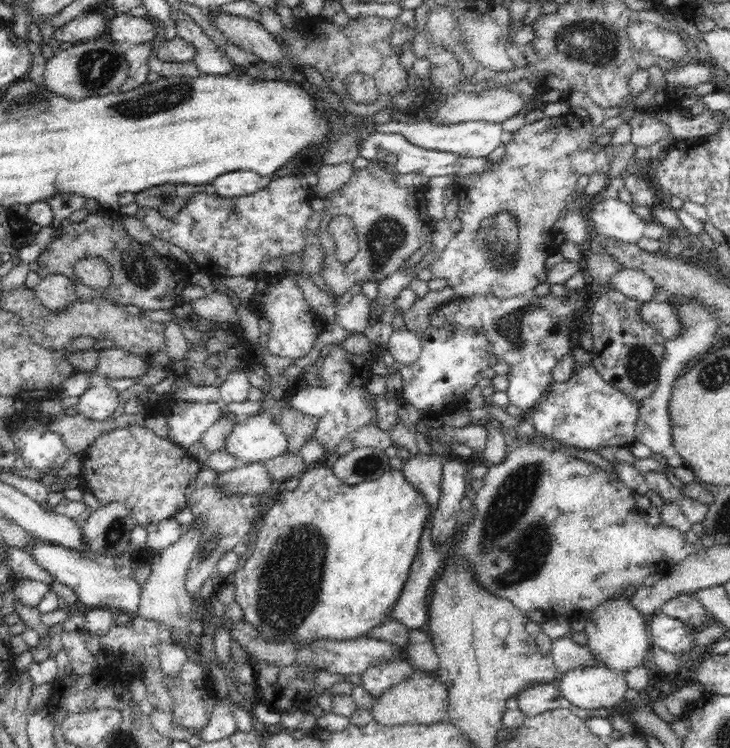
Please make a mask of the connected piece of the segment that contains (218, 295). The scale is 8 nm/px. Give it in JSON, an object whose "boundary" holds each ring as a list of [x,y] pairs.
{"boundary":[[[220,291],[207,294],[207,296],[192,300],[193,315],[218,324],[220,322],[230,322],[232,324],[239,322],[237,307],[240,304],[238,300],[232,301],[228,295]]]}

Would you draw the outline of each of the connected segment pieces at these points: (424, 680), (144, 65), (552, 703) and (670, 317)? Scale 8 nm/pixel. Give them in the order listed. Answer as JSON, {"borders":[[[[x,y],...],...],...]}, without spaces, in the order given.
{"borders":[[[[415,669],[410,678],[404,678],[402,682],[390,686],[376,699],[371,709],[373,720],[380,722],[382,726],[440,722],[447,716],[448,691],[442,677],[433,674],[433,671]]],[[[152,41],[141,45],[131,45],[125,51],[125,57],[129,64],[129,76],[126,83],[120,86],[120,91],[126,92],[138,86],[146,84],[150,72],[150,56],[155,54],[152,50]]],[[[556,682],[533,684],[521,690],[516,697],[518,709],[526,717],[536,716],[536,714],[554,709],[570,708],[570,703],[560,692]]],[[[650,300],[640,305],[642,322],[653,326],[665,340],[674,340],[680,336],[680,319],[677,317],[676,308],[667,302]]]]}

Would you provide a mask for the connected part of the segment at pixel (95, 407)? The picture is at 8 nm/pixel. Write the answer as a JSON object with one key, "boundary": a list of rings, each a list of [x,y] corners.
{"boundary":[[[106,384],[101,387],[90,386],[79,396],[78,403],[70,413],[89,421],[110,420],[122,403],[118,392]]]}

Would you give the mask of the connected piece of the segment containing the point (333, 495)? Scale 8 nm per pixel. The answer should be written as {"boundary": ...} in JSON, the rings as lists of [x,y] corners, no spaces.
{"boundary":[[[319,462],[299,475],[300,482],[296,489],[283,491],[274,505],[264,513],[257,539],[251,544],[252,554],[244,560],[244,566],[240,567],[234,574],[233,583],[235,601],[244,610],[243,620],[252,626],[257,626],[261,634],[266,638],[274,638],[277,642],[310,642],[314,638],[350,639],[366,637],[370,630],[386,622],[390,610],[394,608],[396,600],[400,598],[400,592],[404,588],[406,580],[409,579],[411,564],[418,554],[418,543],[421,534],[429,520],[429,502],[425,495],[414,487],[404,476],[401,470],[386,470],[380,478],[371,479],[370,482],[359,482],[354,485],[343,483],[334,471]]]}

